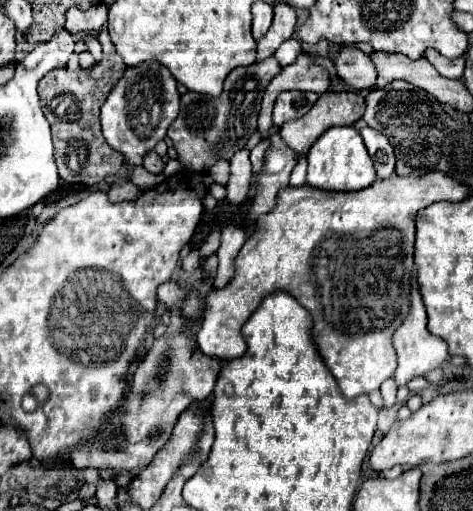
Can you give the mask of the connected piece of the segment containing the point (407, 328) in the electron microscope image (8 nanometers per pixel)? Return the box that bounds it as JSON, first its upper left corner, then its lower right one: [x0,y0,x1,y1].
[392,269,448,387]

